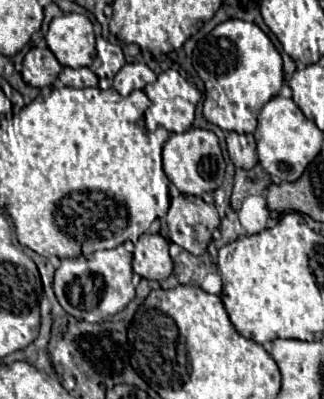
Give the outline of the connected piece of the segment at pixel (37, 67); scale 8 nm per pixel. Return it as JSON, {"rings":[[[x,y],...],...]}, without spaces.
{"rings":[[[32,47],[24,57],[24,69],[22,77],[32,87],[48,87],[58,79],[58,73],[62,71],[62,65],[54,57],[50,49],[38,49]]]}

